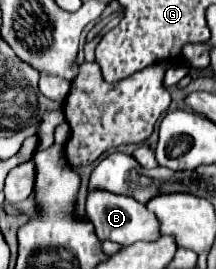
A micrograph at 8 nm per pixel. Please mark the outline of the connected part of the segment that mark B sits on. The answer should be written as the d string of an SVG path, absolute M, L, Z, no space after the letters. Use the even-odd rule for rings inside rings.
M91 189L87 195L87 205L85 205L89 221L95 225L95 233L101 241L117 241L121 245L131 245L137 241L155 241L159 237L159 223L157 217L147 211L145 205L137 203L135 199L129 199L127 195L113 195L109 191L101 189Z

